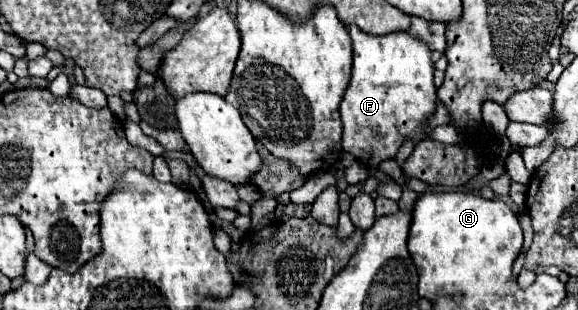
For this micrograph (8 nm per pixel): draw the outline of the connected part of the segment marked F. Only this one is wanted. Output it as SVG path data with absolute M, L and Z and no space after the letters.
M350 24L348 30L352 36L352 44L354 44L354 64L352 64L350 84L340 104L340 114L342 114L342 124L344 124L342 148L344 152L350 152L358 162L370 168L376 168L382 160L394 158L394 154L398 152L400 144L406 138L420 142L430 136L430 134L424 134L420 126L432 116L434 104L436 104L434 64L430 58L432 50L428 48L426 42L412 36L408 30L400 30L400 32L392 32L384 36L366 34L356 24Z

